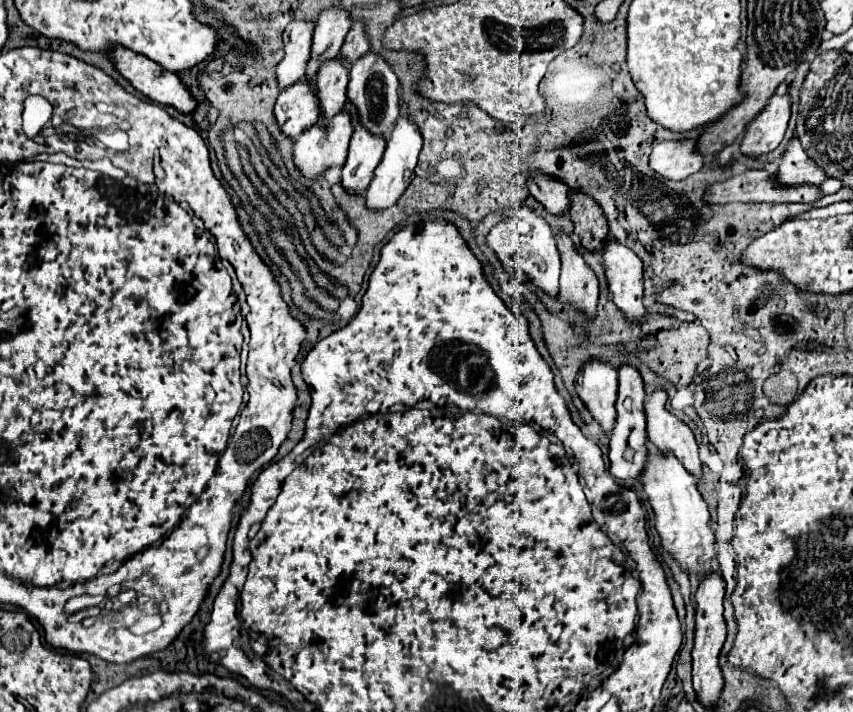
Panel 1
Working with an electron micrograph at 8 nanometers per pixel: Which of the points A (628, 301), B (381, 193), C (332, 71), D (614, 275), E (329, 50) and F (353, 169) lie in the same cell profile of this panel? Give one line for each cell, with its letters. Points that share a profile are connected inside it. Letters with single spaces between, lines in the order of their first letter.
A D
B
C
E
F

